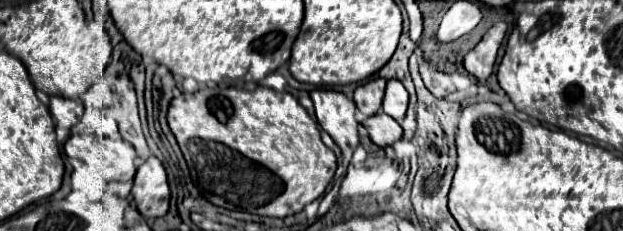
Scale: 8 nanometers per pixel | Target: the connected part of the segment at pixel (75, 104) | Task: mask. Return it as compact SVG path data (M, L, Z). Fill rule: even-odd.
M50 97L48 109L50 109L52 117L56 119L56 125L66 127L66 129L76 125L84 113L84 107L80 101L72 101L72 99L64 99L64 97Z

